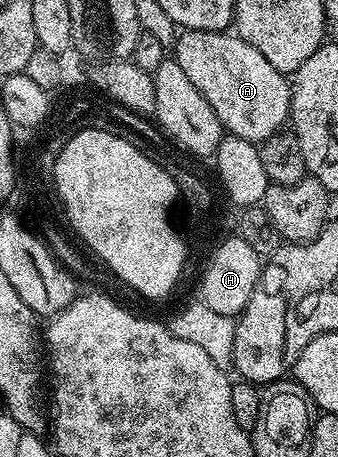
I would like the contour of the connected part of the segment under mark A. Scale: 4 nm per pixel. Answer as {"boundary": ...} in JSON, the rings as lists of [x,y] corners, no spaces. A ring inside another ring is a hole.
{"boundary":[[[185,30],[177,36],[174,51],[178,67],[182,67],[182,71],[186,71],[186,76],[190,78],[190,83],[194,83],[198,91],[202,91],[206,103],[214,107],[214,115],[218,115],[220,124],[231,136],[241,137],[253,143],[263,143],[289,124],[292,111],[292,86],[289,78],[275,70],[273,64],[260,51],[250,43],[244,42],[237,34],[228,31],[218,33]]]}

